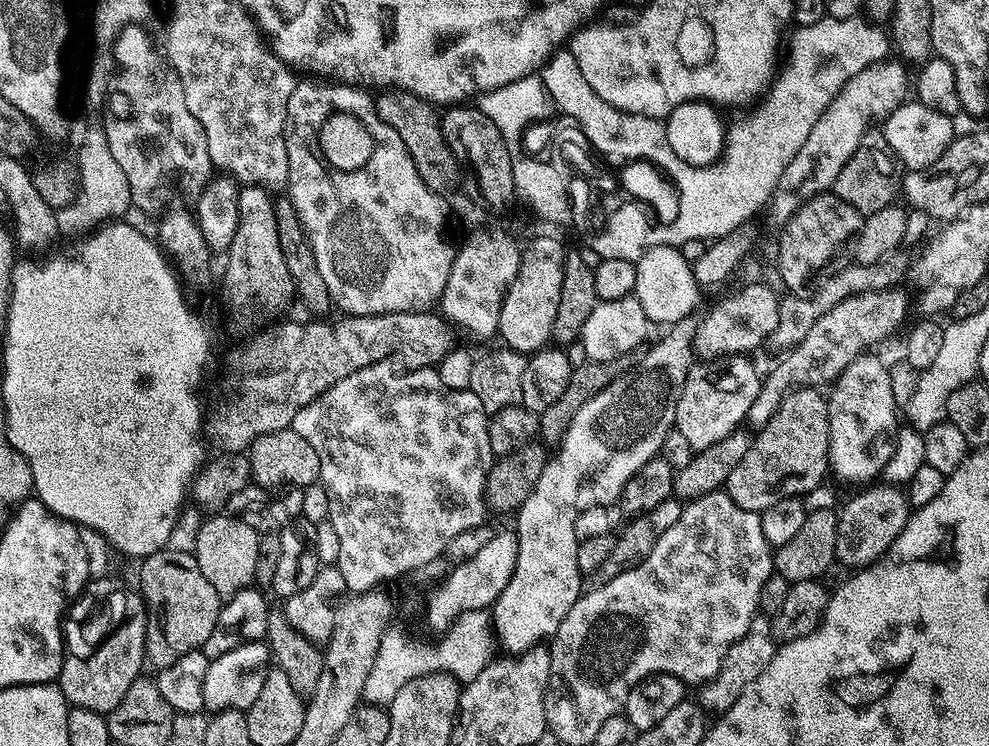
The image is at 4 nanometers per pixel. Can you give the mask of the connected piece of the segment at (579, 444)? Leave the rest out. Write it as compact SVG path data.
M695 315L682 318L667 329L668 332L644 357L640 365L631 372L625 371L616 377L605 389L592 398L575 414L569 428L565 430L554 455L542 470L534 494L522 502L515 513L514 531L518 538L518 560L514 562L514 574L506 582L506 590L498 594L496 603L490 609L491 630L497 645L505 648L505 653L519 654L551 641L552 635L562 626L562 618L570 614L570 606L582 595L578 568L578 548L574 526L578 516L590 507L612 506L619 501L622 490L646 462L661 455L668 433L673 431L678 410L678 398L682 398L688 372L694 363L696 331L701 321Z

